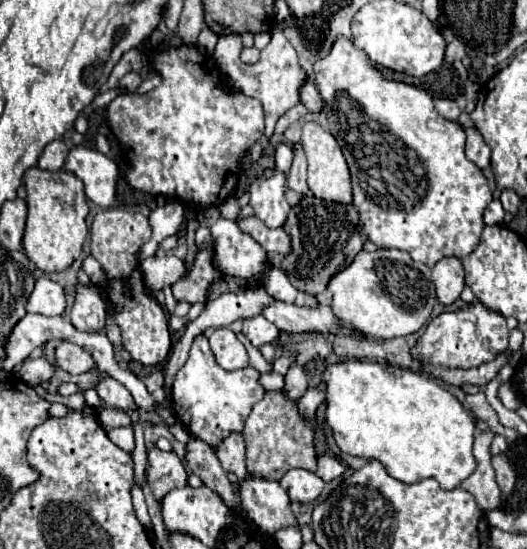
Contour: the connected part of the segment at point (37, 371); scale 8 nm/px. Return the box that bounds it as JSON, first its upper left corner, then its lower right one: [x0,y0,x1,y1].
[16,355,54,385]

